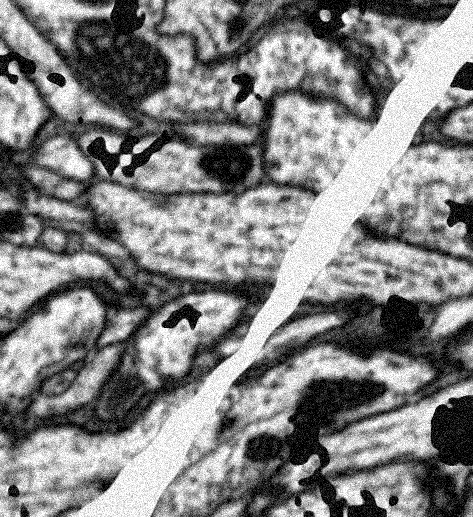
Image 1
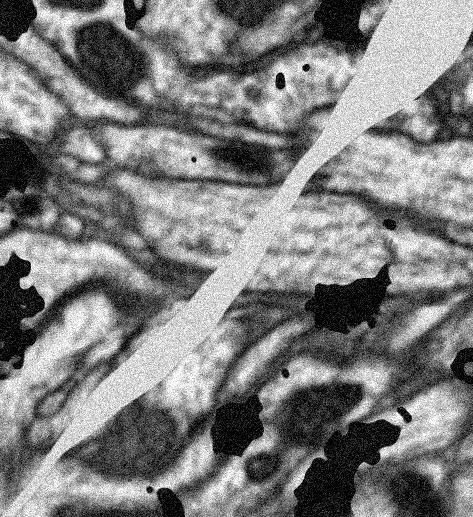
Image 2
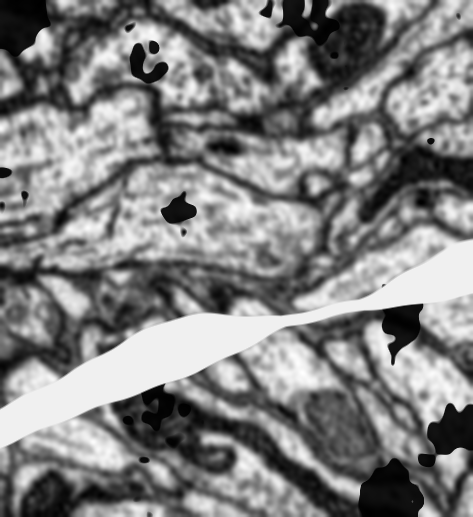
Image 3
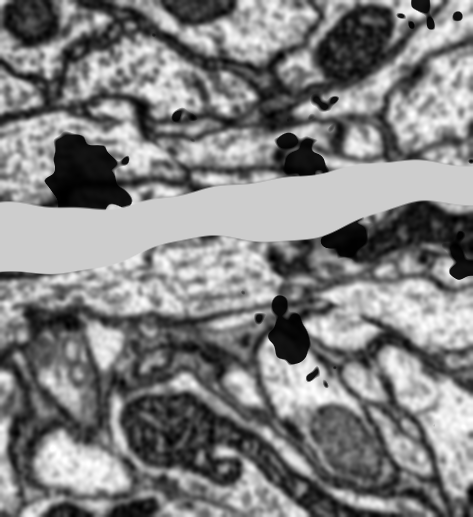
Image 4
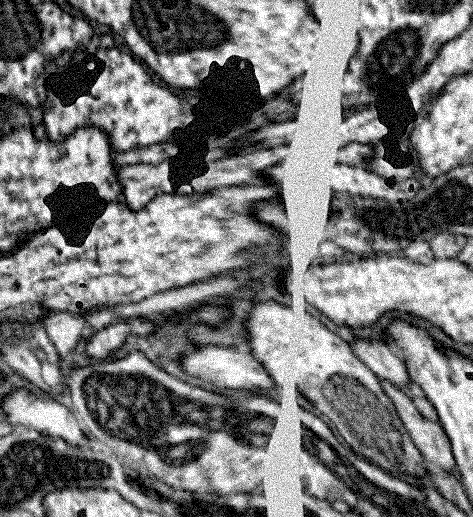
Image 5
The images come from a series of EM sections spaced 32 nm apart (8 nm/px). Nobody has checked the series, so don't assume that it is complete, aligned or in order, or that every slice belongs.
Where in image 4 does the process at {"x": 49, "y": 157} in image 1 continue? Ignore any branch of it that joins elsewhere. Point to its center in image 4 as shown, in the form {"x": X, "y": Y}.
{"x": 361, "y": 140}

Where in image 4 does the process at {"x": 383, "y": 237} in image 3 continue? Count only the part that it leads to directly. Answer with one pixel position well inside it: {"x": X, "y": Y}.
{"x": 387, "y": 271}

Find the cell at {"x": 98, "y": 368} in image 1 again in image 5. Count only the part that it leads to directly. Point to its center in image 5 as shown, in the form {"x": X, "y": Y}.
{"x": 430, "y": 439}

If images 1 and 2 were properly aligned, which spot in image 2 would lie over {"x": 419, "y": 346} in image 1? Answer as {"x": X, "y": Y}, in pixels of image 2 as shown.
{"x": 398, "y": 342}

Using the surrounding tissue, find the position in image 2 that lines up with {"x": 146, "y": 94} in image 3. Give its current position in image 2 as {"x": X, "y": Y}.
{"x": 319, "y": 116}

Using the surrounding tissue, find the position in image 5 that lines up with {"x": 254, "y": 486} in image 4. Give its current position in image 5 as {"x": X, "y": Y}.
{"x": 222, "y": 461}

